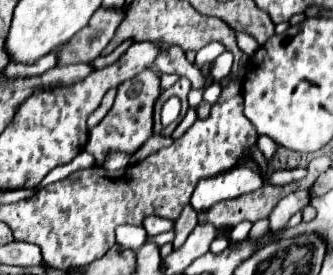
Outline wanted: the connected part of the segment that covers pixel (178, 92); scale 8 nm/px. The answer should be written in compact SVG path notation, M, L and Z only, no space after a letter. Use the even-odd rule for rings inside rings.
M180 78L172 88L168 88L168 90L164 90L162 94L168 94L168 96L178 96L180 100L182 100L182 114L180 116L184 116L186 114L186 110L188 110L188 100L186 100L186 96L188 96L188 90L190 90L192 86L190 86L190 80L188 78Z

